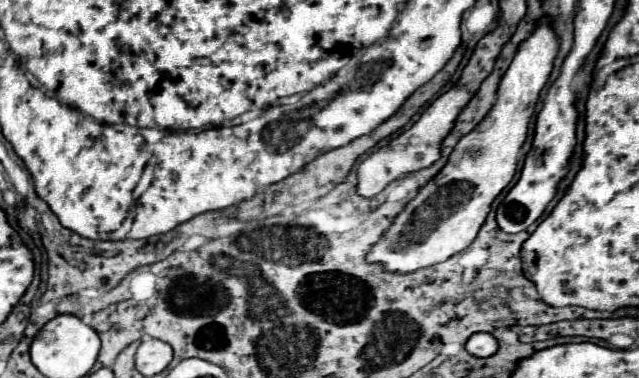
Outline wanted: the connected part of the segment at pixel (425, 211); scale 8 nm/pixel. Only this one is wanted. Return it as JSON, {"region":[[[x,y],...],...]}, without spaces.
{"region":[[[541,16],[535,30],[519,44],[507,72],[503,74],[497,100],[487,116],[453,148],[443,170],[419,188],[417,196],[405,204],[391,226],[371,246],[365,260],[379,264],[385,272],[409,274],[445,262],[453,254],[463,252],[475,240],[485,222],[491,202],[513,180],[517,156],[527,138],[529,118],[535,110],[541,88],[545,86],[553,60],[559,50],[557,36],[551,28],[551,16]]]}

